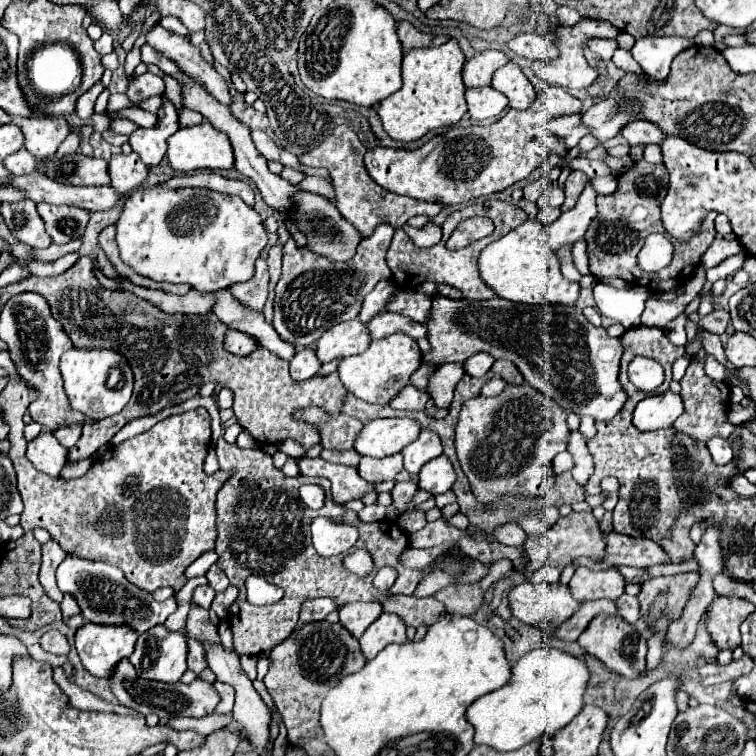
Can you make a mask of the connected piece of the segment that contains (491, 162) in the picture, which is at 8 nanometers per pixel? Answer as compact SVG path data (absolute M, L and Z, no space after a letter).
M550 86L538 92L532 106L524 112L508 108L492 126L450 128L446 136L434 136L420 150L374 148L366 152L364 164L374 182L402 196L424 202L464 204L480 196L502 192L504 188L528 178L550 154L566 156L564 142L548 130L548 124L566 114L580 114L582 102L564 88Z

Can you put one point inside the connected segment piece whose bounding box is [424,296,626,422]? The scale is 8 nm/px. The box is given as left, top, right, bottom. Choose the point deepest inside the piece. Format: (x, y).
(569, 360)

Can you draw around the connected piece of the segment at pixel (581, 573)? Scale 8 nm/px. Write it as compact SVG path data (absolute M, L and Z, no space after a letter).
M578 566L568 586L572 590L572 596L578 602L600 600L600 598L618 600L624 594L626 582L624 582L622 574L618 574L614 568L594 572L590 568Z

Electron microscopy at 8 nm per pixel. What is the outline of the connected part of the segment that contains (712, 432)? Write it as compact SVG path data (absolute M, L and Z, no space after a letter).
M704 350L696 354L696 360L690 362L684 378L680 380L682 384L682 400L684 400L684 414L674 422L674 428L678 432L688 434L694 440L708 442L712 436L722 436L728 438L734 432L734 425L726 420L726 404L728 400L722 396L722 390L718 388L718 383L706 376L704 372Z

